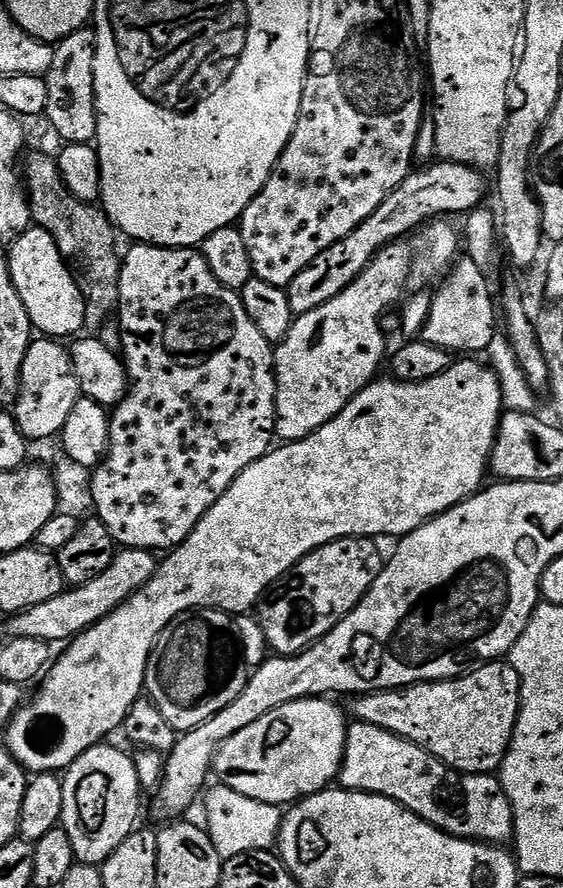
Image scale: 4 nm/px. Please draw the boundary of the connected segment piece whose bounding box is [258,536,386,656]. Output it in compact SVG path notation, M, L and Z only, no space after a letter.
M347 536L315 548L309 556L299 560L295 568L267 593L266 599L259 605L258 619L264 637L268 639L269 649L275 655L299 656L310 645L330 634L334 626L338 626L338 622L342 622L342 618L346 618L346 614L350 614L350 610L358 606L358 602L368 593L386 563L385 557L380 557L380 548L376 544L379 543L367 536Z

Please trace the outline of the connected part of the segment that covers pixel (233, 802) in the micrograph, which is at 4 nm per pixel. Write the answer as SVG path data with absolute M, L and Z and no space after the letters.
M221 784L207 791L206 798L206 830L215 844L219 856L224 861L238 854L250 853L262 849L271 851L279 841L283 811L276 804L258 802L256 799L247 798L244 794Z

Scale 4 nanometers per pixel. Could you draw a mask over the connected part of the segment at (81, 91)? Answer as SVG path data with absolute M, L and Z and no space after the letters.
M85 26L59 41L54 48L54 62L46 73L50 102L46 120L61 136L64 144L92 144L96 138L96 95L94 94L95 27Z

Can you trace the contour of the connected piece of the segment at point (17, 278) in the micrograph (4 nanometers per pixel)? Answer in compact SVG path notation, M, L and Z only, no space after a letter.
M33 226L12 243L8 252L8 269L14 286L26 306L26 314L32 319L33 329L37 333L48 338L65 338L64 336L72 335L75 337L75 332L84 328L84 295L76 285L76 278L72 275L72 269L68 267L64 255L60 253L56 240L45 228Z

